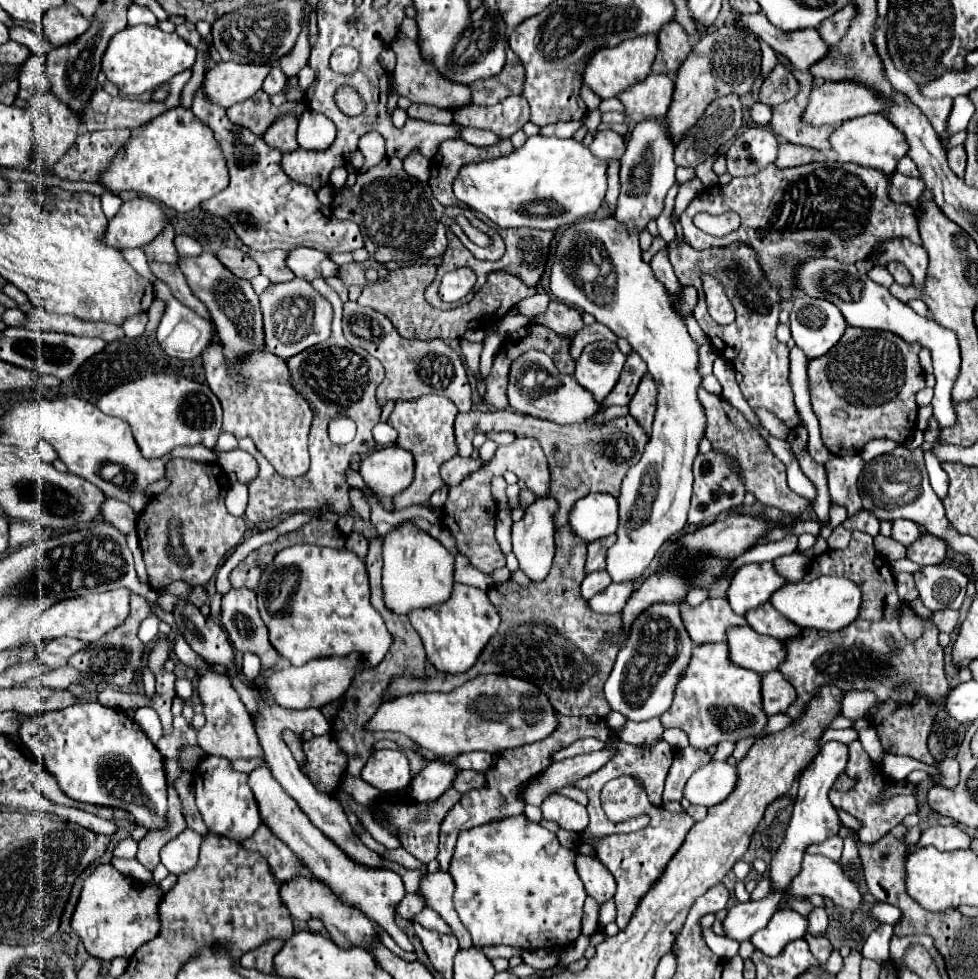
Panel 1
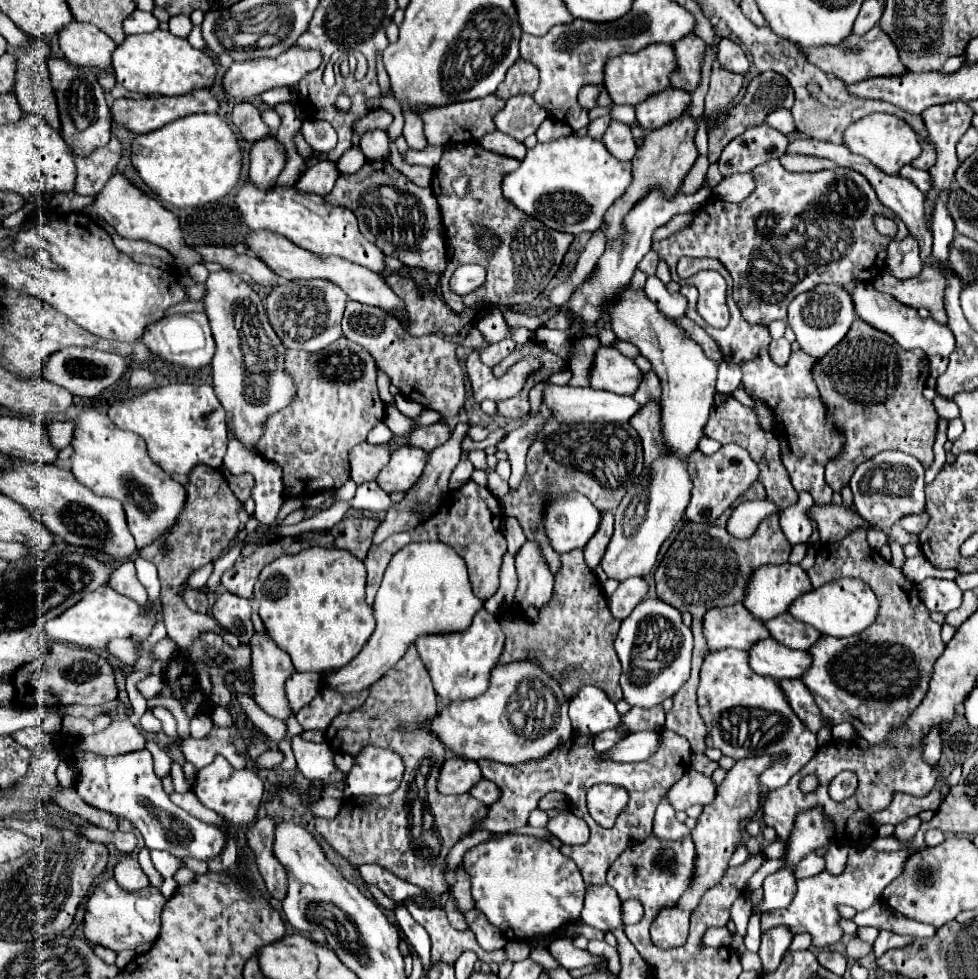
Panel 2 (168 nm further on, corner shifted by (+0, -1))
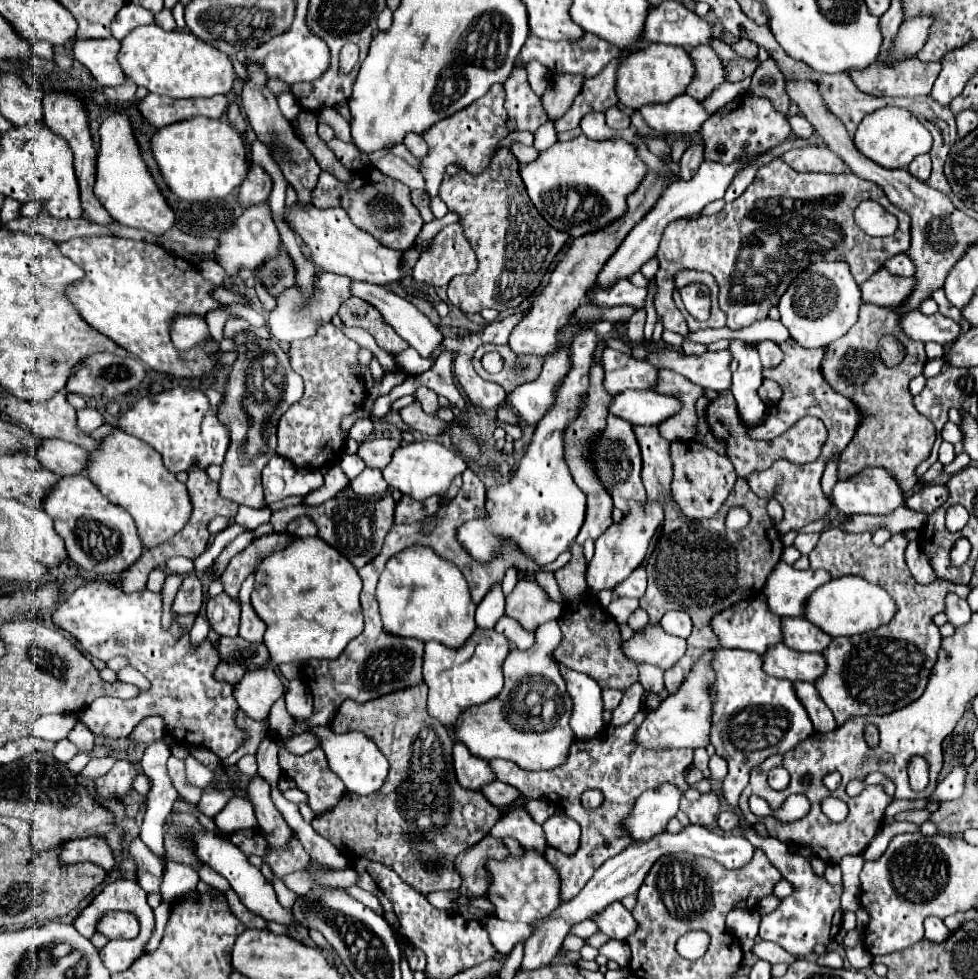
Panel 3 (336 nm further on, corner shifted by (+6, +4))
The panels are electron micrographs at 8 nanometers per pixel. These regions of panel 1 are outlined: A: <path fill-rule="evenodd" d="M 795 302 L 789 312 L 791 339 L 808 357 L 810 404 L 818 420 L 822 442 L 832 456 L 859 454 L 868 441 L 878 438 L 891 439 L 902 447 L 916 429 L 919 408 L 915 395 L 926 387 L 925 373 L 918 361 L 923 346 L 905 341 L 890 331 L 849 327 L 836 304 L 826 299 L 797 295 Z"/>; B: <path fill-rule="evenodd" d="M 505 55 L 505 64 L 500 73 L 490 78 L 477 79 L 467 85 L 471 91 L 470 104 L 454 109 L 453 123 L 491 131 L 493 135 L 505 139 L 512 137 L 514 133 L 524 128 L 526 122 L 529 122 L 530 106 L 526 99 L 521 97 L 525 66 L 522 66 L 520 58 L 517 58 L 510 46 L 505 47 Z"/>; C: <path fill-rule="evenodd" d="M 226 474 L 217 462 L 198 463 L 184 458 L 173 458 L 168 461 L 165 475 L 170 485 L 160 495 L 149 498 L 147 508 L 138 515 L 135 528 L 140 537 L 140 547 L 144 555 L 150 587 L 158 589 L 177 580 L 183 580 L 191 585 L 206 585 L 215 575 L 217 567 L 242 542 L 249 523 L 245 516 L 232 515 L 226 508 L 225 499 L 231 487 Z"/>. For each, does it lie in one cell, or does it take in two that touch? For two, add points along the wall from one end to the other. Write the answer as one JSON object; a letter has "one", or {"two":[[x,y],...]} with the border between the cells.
{"A":{"two":[[846,325],[839,340],[829,350],[809,360]]},"B":{"two":[[520,96],[507,96],[489,105],[470,104]]},"C":"one"}

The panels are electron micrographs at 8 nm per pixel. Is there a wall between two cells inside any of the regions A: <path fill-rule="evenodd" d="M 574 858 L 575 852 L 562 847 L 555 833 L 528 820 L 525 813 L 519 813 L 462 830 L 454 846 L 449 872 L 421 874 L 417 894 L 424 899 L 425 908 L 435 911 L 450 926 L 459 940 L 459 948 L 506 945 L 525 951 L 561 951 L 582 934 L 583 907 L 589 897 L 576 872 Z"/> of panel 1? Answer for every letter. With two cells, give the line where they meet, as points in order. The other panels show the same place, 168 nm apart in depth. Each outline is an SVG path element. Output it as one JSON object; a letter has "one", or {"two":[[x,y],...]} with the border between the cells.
{"A":{"two":[[449,872],[454,886],[452,904],[461,924],[468,933],[472,945]]}}

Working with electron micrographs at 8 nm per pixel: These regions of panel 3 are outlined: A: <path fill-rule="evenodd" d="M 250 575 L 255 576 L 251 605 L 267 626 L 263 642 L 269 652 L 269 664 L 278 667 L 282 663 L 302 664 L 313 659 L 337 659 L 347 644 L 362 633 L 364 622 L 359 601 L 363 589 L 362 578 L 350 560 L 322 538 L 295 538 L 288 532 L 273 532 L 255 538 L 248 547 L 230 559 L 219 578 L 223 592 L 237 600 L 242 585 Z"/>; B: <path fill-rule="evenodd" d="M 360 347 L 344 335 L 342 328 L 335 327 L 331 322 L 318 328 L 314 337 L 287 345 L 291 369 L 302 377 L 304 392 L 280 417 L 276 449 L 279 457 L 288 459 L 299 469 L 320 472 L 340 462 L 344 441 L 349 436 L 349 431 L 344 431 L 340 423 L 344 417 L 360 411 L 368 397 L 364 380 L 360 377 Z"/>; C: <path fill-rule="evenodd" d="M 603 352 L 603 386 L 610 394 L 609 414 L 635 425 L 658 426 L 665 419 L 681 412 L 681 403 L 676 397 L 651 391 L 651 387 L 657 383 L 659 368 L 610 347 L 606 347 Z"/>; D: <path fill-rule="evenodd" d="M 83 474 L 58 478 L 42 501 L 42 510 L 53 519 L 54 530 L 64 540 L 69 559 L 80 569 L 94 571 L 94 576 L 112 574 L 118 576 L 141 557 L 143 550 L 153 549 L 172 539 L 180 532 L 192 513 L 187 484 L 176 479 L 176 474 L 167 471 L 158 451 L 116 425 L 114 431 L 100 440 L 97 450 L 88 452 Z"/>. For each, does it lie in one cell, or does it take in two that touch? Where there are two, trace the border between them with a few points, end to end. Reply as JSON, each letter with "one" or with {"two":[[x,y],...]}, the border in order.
{"A":{"two":[[295,539],[278,552],[266,556],[256,566],[254,574]]},"B":"one","C":{"two":[[650,390],[624,389],[610,396]]},"D":{"two":[[83,474],[111,502],[121,506],[130,515],[137,536],[144,548]]}}

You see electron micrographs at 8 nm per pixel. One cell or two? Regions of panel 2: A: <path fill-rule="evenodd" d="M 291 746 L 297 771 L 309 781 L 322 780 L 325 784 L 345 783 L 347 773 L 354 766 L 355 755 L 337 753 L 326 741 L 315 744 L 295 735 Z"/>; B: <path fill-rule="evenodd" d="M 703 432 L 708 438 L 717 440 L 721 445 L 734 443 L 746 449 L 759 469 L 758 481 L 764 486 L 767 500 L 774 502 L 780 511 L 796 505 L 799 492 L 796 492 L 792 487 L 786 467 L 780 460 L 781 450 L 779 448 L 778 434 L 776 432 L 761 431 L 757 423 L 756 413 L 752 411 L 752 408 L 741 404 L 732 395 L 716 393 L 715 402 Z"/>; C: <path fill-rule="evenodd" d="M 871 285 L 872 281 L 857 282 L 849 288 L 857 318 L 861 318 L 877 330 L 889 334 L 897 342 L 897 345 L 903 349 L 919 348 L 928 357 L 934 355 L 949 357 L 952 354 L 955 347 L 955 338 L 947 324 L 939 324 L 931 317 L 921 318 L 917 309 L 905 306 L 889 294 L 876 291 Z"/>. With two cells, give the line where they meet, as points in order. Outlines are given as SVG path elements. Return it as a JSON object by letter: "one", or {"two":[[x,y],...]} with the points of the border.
{"A":{"two":[[336,752],[333,755],[333,764],[345,775]]},"B":"one","C":"one"}

